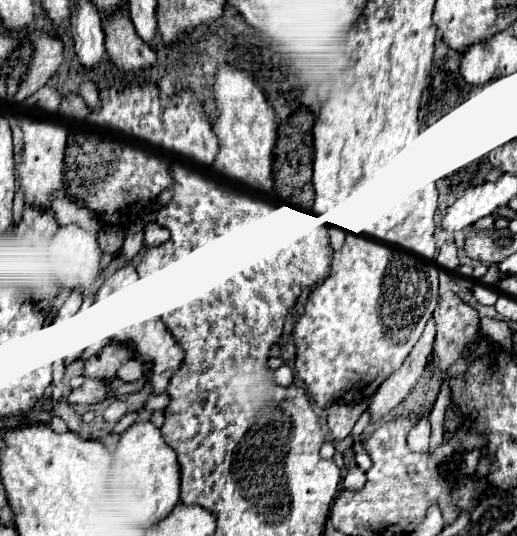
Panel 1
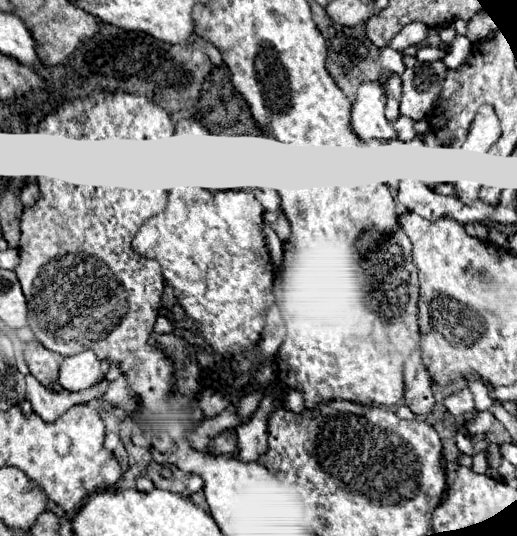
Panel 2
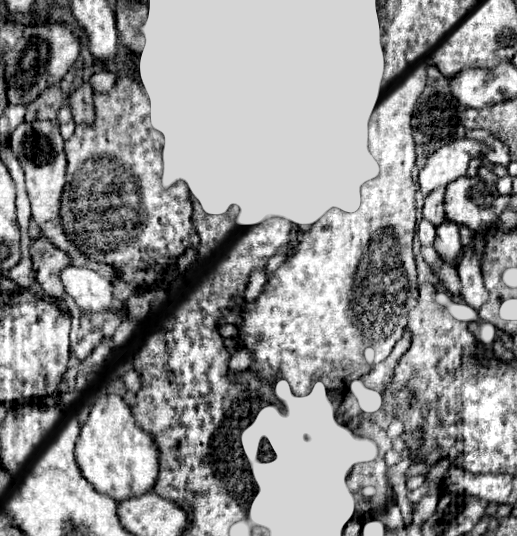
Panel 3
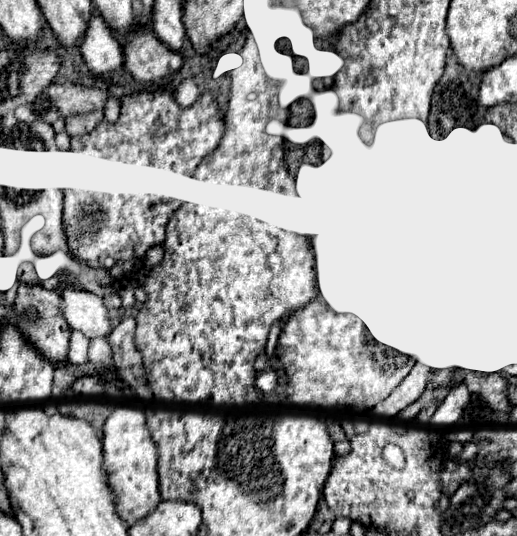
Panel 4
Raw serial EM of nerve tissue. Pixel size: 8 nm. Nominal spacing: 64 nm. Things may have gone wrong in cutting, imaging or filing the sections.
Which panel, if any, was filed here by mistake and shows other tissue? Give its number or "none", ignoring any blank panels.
none

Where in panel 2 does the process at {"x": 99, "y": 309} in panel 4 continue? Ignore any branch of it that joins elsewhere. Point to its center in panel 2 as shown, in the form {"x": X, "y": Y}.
{"x": 79, "y": 372}

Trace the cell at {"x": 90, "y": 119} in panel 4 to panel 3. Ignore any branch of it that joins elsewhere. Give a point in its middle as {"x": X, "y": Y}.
{"x": 82, "y": 107}

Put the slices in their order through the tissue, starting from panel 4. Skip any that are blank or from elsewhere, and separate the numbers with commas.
4, 1, 3, 2

